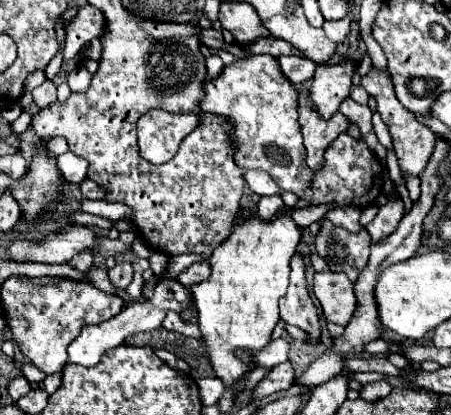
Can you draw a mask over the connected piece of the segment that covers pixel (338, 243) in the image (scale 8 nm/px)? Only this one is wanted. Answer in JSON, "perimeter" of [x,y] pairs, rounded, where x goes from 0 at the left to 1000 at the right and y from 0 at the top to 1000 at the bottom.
{"perimeter":[[[710,528],[710,557],[696,571],[696,590],[732,653],[763,653],[776,677],[789,677],[816,634],[825,581],[807,547],[794,561],[780,561],[727,528]]]}

